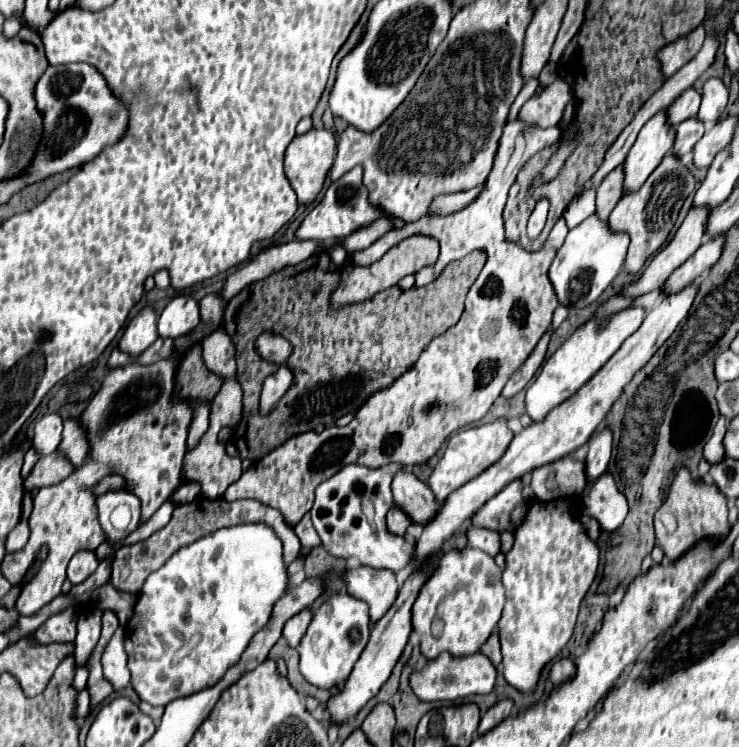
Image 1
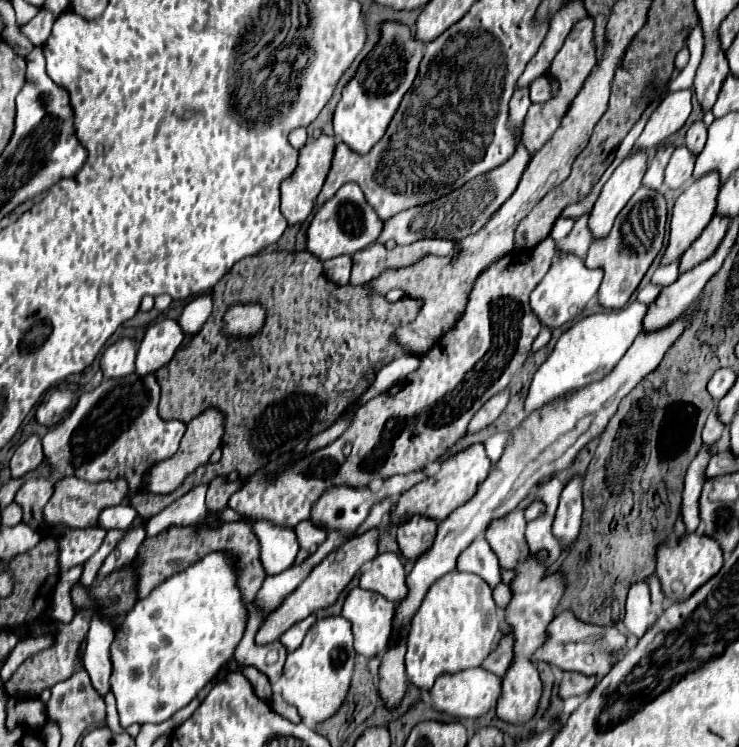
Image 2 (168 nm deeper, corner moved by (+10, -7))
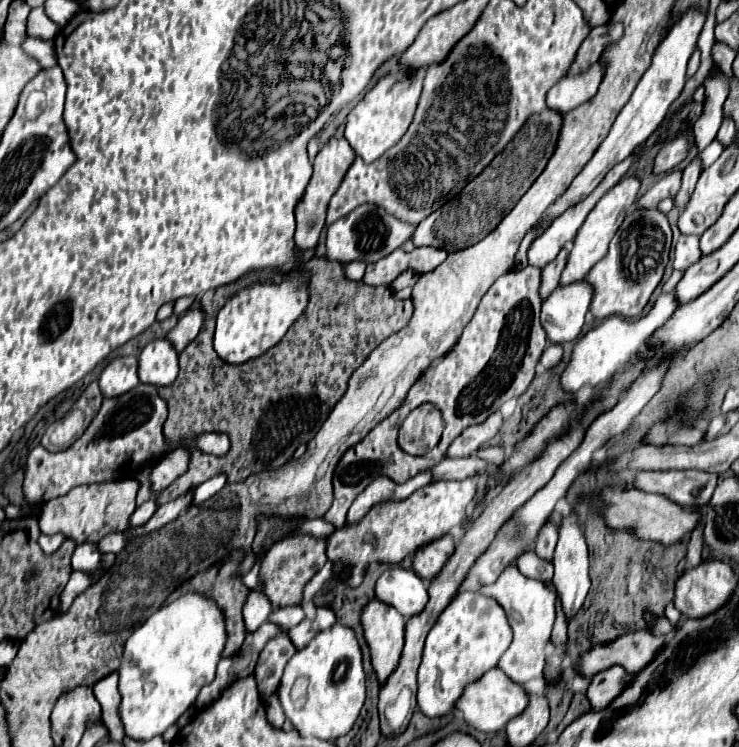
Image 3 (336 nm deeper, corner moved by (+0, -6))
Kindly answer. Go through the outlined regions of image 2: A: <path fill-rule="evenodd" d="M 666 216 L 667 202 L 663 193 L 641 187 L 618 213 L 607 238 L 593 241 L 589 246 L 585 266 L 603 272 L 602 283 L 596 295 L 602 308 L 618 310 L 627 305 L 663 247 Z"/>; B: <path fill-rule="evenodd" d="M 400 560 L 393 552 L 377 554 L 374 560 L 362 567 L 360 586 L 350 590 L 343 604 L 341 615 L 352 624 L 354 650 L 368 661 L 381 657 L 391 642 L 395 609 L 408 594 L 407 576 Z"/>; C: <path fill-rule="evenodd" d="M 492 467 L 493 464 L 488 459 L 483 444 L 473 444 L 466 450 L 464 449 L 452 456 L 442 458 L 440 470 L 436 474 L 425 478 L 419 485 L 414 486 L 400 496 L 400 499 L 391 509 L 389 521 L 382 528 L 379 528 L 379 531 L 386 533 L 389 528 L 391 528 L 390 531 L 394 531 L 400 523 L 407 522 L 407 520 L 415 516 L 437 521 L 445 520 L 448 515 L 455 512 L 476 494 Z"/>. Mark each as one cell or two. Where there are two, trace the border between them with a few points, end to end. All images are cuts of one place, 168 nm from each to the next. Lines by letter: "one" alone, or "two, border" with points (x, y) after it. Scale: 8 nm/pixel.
A: one
B: two, border (359, 587), (379, 593), (395, 607)
C: one

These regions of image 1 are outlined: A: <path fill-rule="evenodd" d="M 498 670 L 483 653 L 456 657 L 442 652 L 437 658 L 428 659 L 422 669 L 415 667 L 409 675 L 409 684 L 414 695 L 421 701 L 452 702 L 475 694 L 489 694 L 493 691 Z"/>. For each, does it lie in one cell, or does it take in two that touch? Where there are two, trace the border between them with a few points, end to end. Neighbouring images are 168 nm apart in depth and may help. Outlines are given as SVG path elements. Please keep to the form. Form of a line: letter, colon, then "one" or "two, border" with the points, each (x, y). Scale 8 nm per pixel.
A: one

